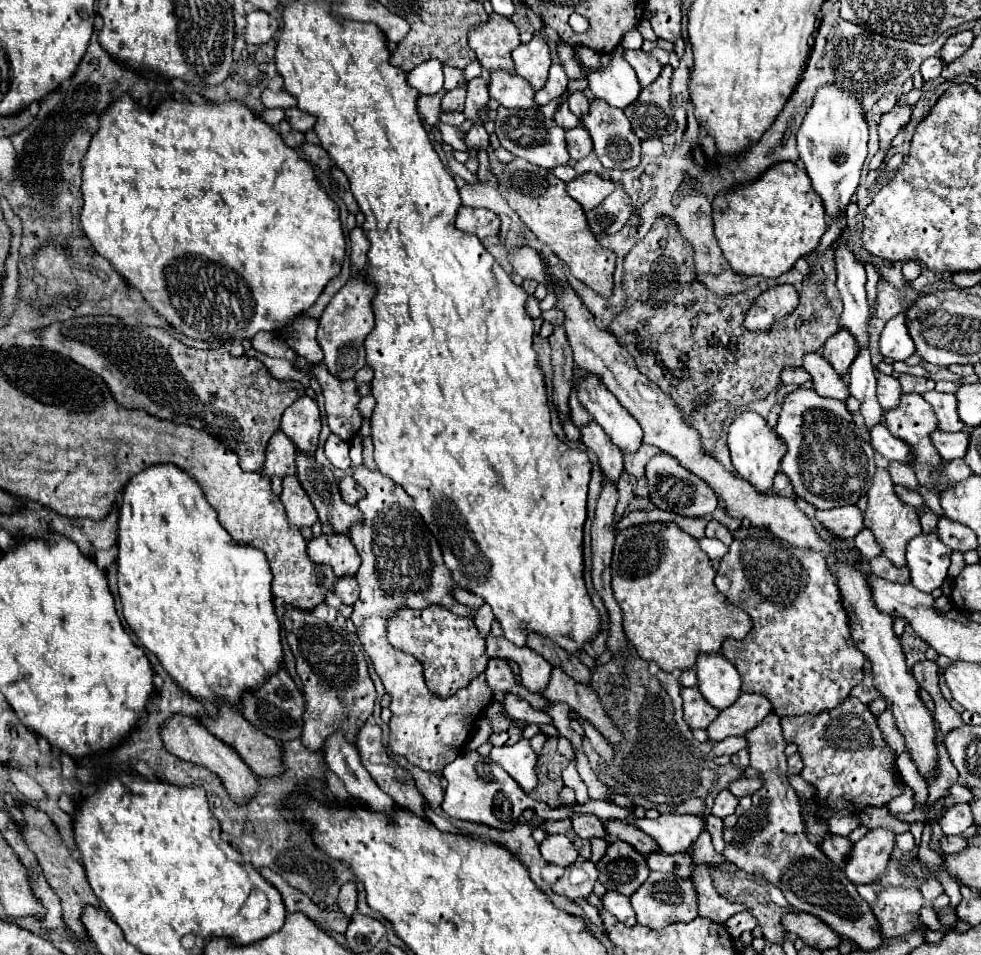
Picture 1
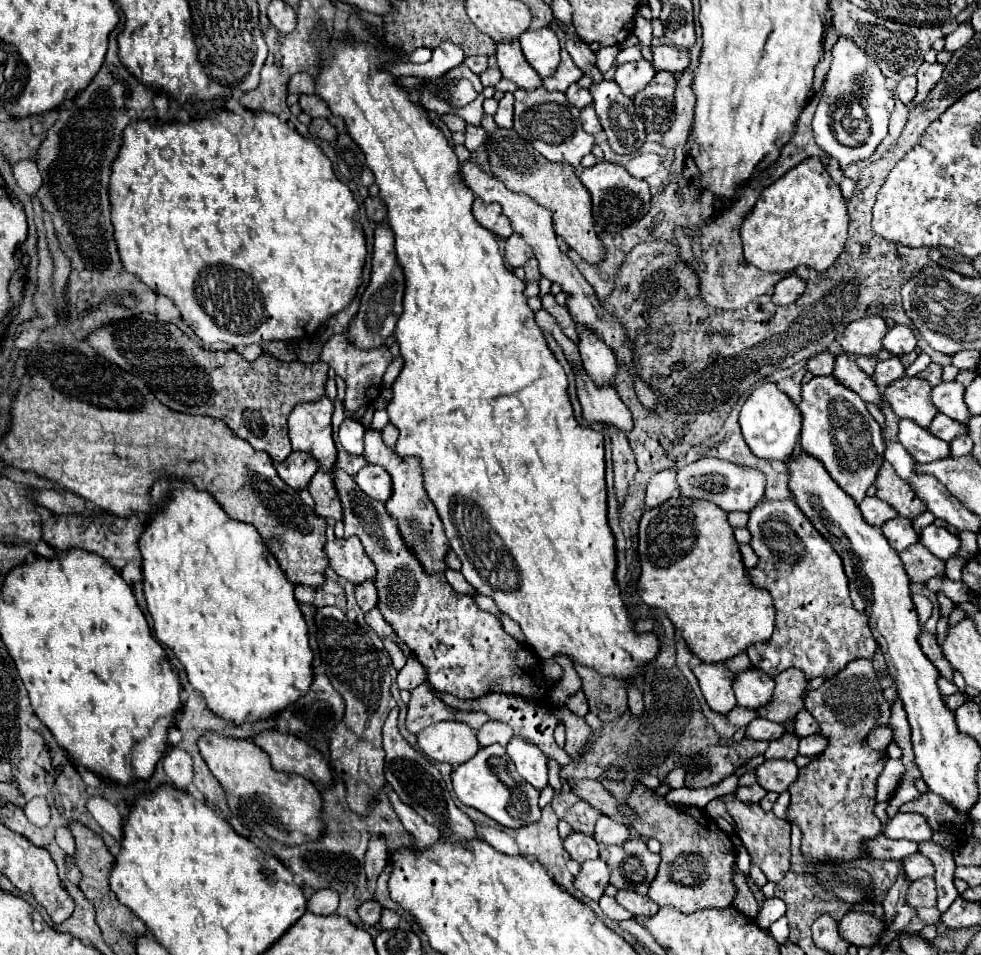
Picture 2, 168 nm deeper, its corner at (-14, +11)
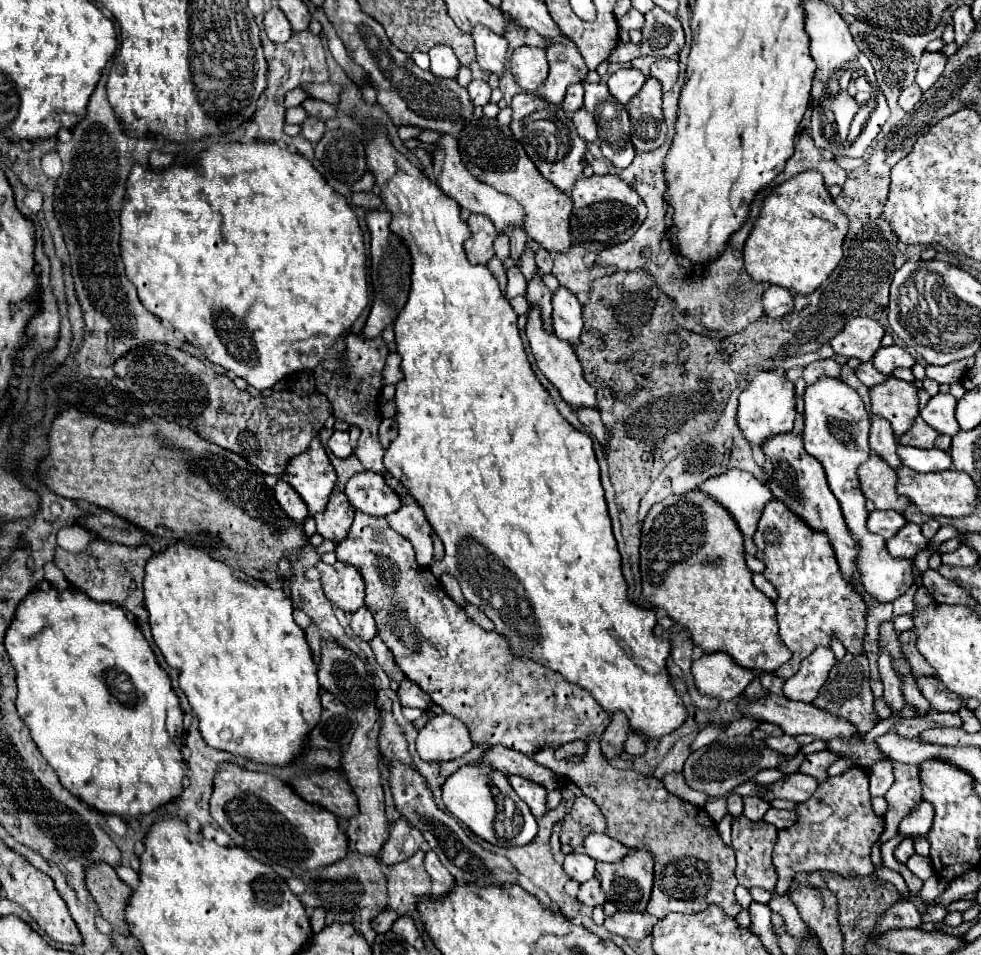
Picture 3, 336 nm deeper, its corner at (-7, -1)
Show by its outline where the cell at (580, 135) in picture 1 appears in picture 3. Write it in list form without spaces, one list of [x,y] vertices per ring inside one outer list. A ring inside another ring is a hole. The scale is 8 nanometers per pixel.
[[[580,108],[578,112],[572,114],[572,122],[574,122],[578,134],[586,142],[594,142],[596,140],[596,122],[594,122],[594,116],[590,112],[586,112],[584,108]]]

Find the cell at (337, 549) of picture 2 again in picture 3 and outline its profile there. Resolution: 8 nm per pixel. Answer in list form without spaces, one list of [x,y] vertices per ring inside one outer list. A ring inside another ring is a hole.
[[[318,562],[316,568],[322,574],[322,588],[338,608],[344,612],[354,612],[364,604],[364,578],[354,566],[344,562],[324,564]]]

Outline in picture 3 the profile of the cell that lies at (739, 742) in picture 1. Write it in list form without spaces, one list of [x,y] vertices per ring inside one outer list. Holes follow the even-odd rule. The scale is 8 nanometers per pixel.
[[[786,734],[780,738],[766,738],[764,744],[766,744],[766,748],[776,750],[776,752],[786,754],[786,756],[794,756],[800,750],[800,744],[792,736],[786,736]]]

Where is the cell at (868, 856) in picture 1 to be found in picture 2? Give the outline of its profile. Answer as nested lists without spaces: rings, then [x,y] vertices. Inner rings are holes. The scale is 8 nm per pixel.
[[[899,812],[897,816],[893,816],[893,818],[885,824],[883,836],[893,838],[893,840],[905,838],[905,840],[925,842],[925,840],[931,840],[933,830],[931,830],[931,826],[927,824],[927,818],[925,818],[925,816]]]

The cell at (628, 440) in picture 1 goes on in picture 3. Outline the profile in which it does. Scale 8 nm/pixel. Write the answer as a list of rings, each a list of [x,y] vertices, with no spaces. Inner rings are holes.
[[[560,286],[552,296],[552,322],[554,332],[560,340],[576,346],[582,332],[582,306],[578,298],[564,286]]]

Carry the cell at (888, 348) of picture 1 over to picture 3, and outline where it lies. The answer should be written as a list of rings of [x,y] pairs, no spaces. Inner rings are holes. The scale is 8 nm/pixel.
[[[892,344],[892,346],[886,346],[886,348],[878,348],[872,362],[880,372],[890,376],[894,372],[894,368],[900,368],[900,366],[912,368],[916,360],[904,348]]]

